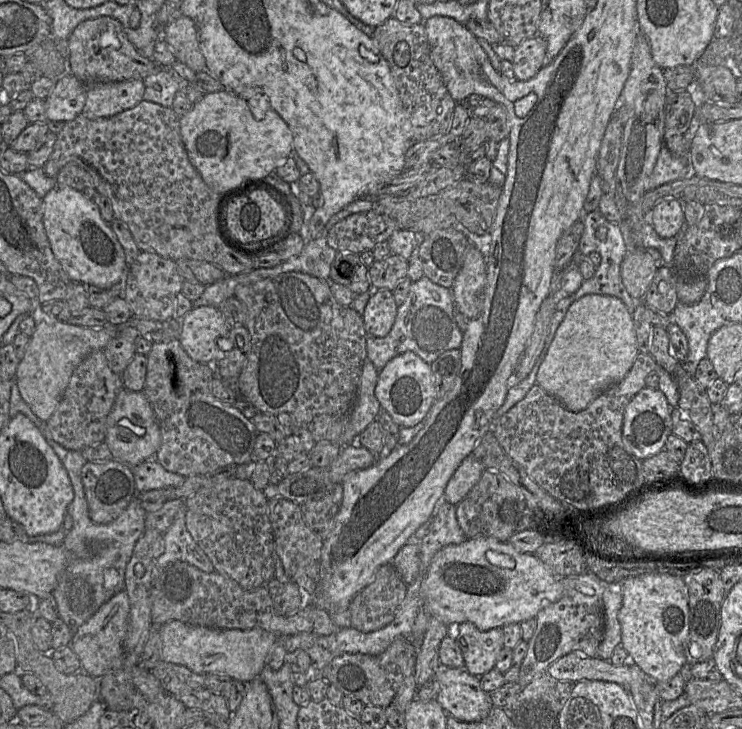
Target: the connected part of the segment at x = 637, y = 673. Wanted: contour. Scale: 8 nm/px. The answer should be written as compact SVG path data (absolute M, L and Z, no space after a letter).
M577 652L568 653L548 668L547 673L556 681L576 683L581 680L614 682L626 689L633 680L650 679L636 664L628 662L614 666L608 660L592 658Z

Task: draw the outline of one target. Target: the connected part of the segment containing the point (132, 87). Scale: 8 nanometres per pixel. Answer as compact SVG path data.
M142 79L95 82L86 86L87 97L81 114L89 119L113 116L144 100L145 84Z

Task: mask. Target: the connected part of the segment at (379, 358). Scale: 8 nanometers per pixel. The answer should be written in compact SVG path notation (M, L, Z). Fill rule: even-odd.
M425 275L412 282L404 303L398 307L396 320L389 334L376 338L366 333L367 359L380 371L394 357L412 351L431 364L444 351L460 349L463 333L454 319L451 289L433 283Z

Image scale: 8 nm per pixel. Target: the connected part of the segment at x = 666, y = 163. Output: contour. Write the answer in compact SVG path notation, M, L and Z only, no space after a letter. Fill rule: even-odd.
M663 145L657 157L654 169L647 183L645 184L645 191L656 189L666 183L673 182L676 180L681 180L691 175L695 175L695 174L693 172L692 165L691 165L690 150L689 150L689 161L686 162L674 156L669 151L669 149L665 145Z

